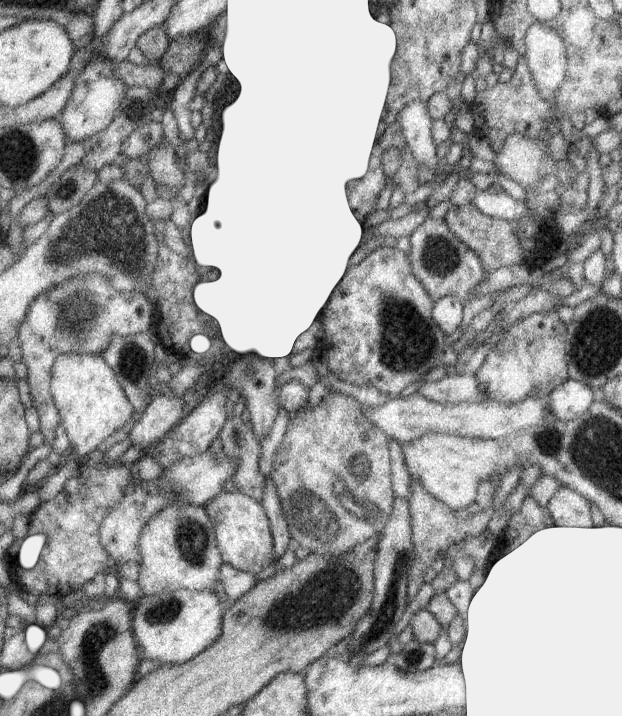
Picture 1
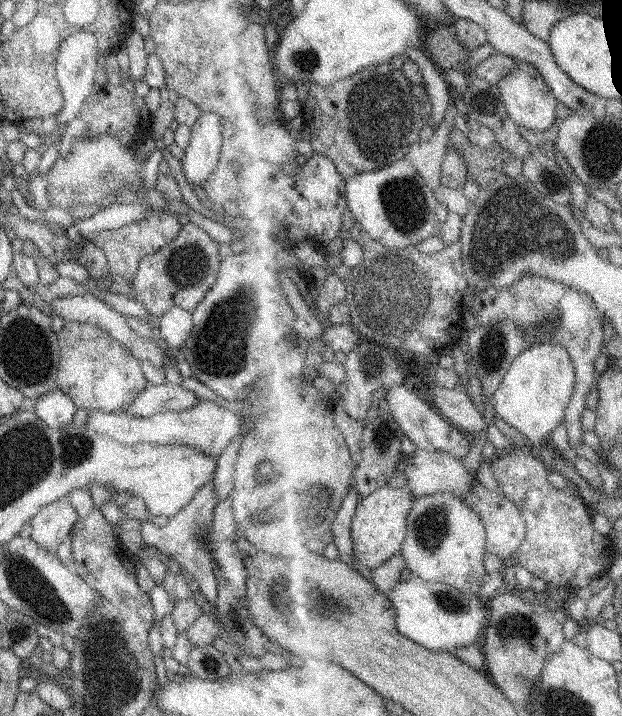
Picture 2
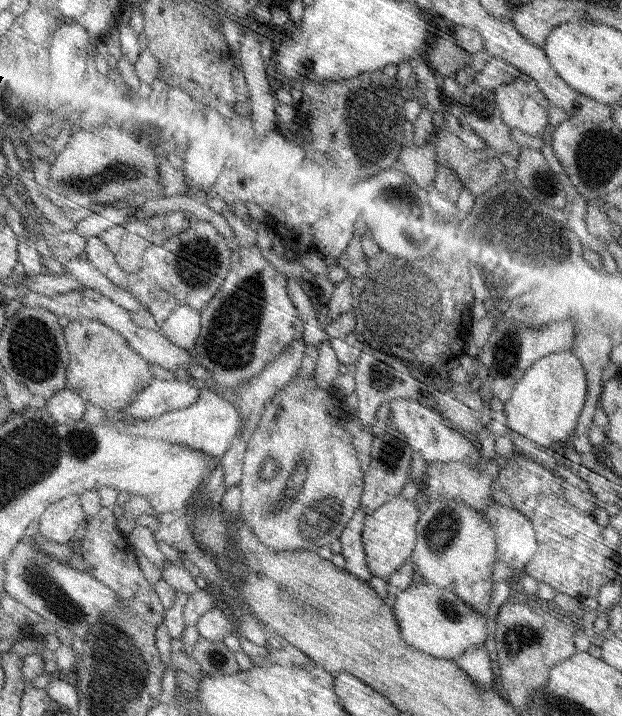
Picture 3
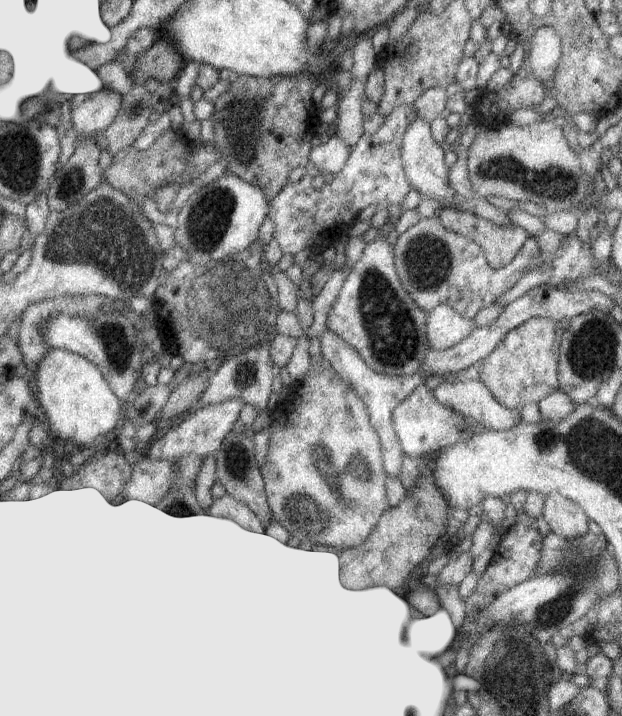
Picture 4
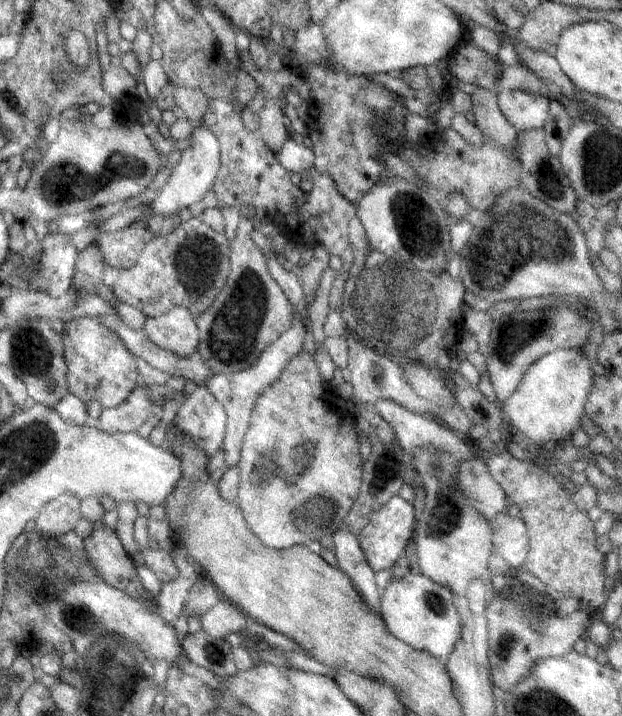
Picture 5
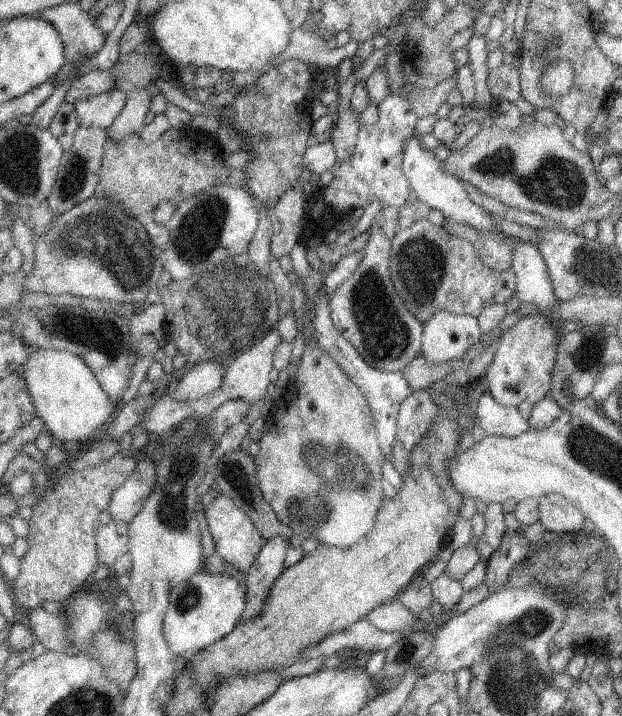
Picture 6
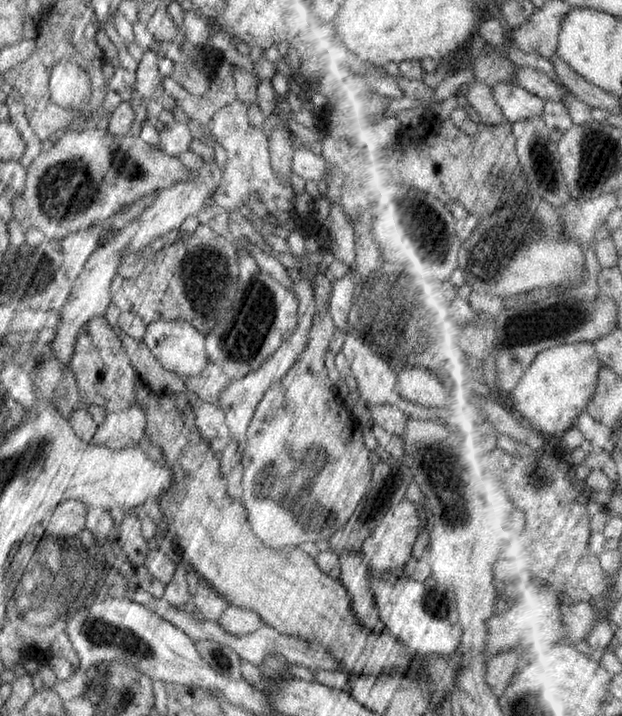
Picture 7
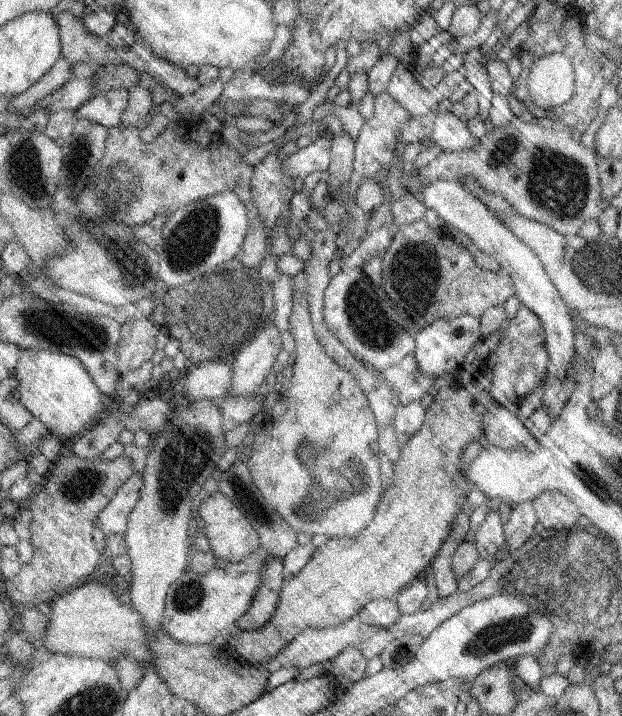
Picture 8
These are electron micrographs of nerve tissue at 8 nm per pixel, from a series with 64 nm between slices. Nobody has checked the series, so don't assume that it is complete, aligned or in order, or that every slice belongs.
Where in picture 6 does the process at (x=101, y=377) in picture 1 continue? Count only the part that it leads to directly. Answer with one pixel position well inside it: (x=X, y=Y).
(x=65, y=393)

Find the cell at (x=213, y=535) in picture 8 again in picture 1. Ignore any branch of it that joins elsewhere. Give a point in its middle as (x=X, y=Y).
(x=243, y=530)

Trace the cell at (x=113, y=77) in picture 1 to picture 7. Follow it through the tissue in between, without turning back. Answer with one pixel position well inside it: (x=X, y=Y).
(x=516, y=105)

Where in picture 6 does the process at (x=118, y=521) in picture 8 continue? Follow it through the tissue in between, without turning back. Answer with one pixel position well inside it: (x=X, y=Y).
(x=130, y=497)

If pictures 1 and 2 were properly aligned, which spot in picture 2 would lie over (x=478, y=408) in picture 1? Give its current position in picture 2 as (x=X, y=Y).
(x=144, y=415)

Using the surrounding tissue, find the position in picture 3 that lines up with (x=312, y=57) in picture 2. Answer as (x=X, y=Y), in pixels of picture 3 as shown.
(x=306, y=62)

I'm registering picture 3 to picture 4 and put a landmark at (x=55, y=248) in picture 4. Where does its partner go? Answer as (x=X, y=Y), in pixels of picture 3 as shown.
(x=559, y=246)

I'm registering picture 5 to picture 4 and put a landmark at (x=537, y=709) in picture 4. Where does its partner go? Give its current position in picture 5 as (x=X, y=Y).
(x=84, y=709)

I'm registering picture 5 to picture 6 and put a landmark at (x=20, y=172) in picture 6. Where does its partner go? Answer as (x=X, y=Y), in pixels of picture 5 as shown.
(x=601, y=172)

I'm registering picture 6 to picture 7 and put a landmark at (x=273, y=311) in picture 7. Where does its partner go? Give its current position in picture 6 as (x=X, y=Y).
(x=350, y=305)

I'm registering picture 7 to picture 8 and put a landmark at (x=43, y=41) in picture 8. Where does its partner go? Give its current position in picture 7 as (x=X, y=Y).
(x=576, y=35)

